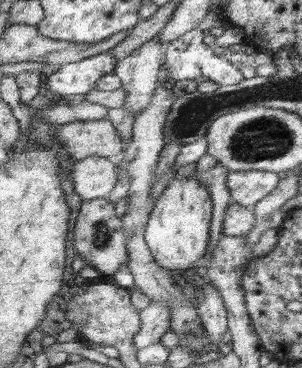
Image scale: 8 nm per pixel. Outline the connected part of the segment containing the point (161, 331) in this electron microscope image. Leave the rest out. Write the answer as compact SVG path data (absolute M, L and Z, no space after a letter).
M152 302L145 311L141 312L141 317L143 325L135 336L135 345L140 350L161 342L161 338L171 327L172 308L167 302Z

